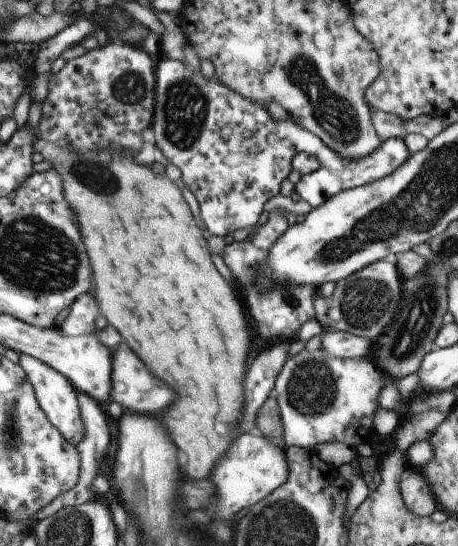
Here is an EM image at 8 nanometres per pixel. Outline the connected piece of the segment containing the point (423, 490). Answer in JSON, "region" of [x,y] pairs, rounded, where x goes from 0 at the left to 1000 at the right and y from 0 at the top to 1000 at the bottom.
{"region":[[[884,855],[869,883],[876,916],[900,943],[930,949],[954,932],[941,896],[902,855]]]}

